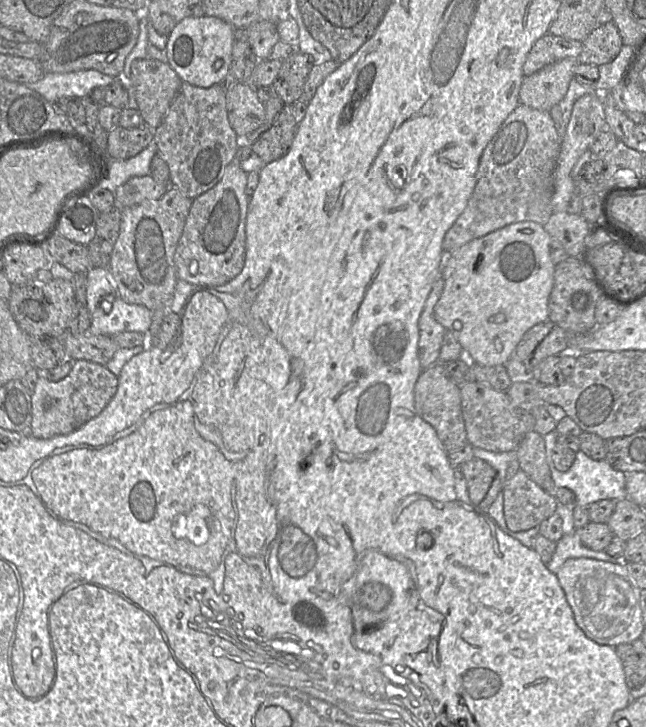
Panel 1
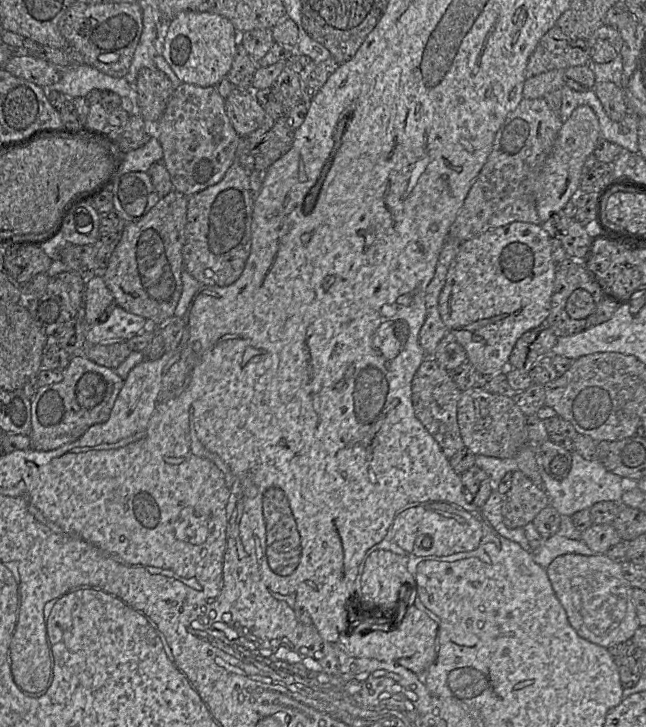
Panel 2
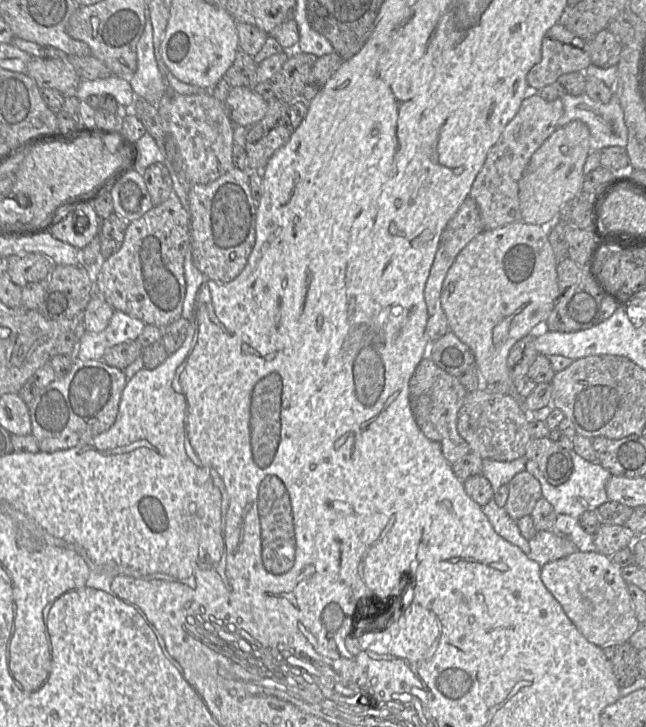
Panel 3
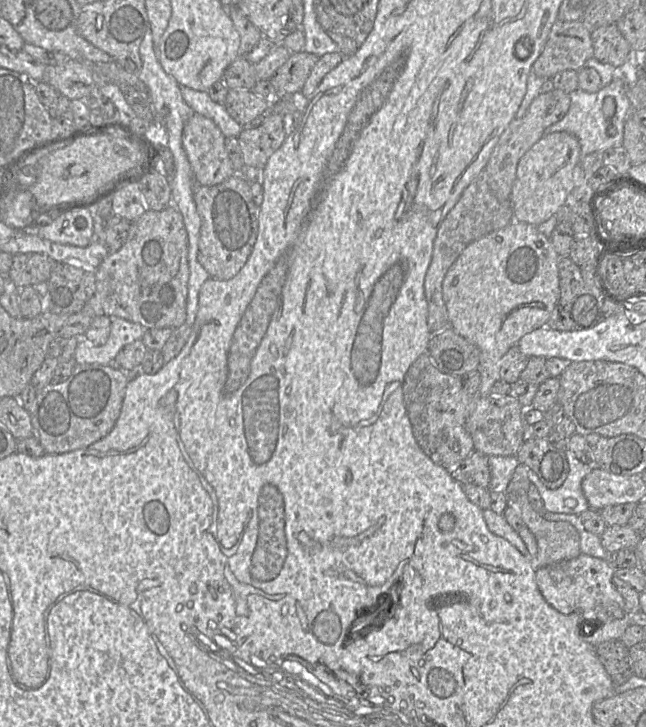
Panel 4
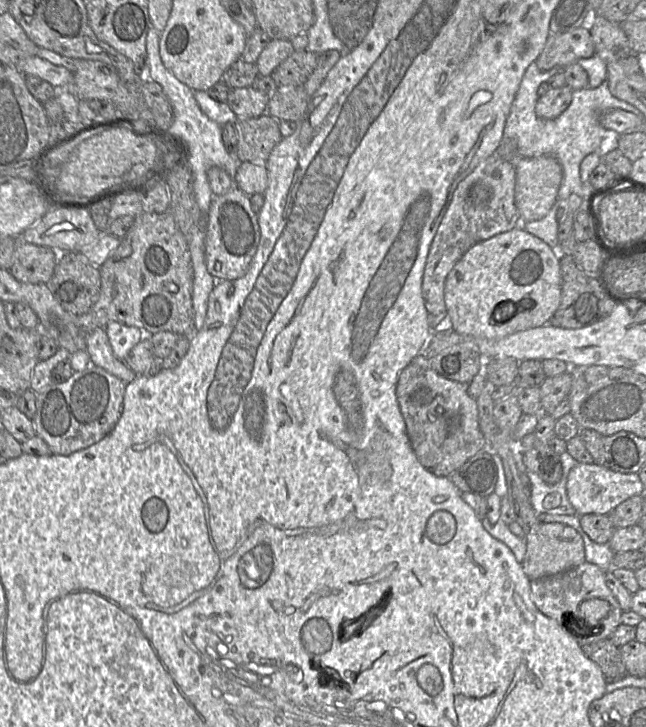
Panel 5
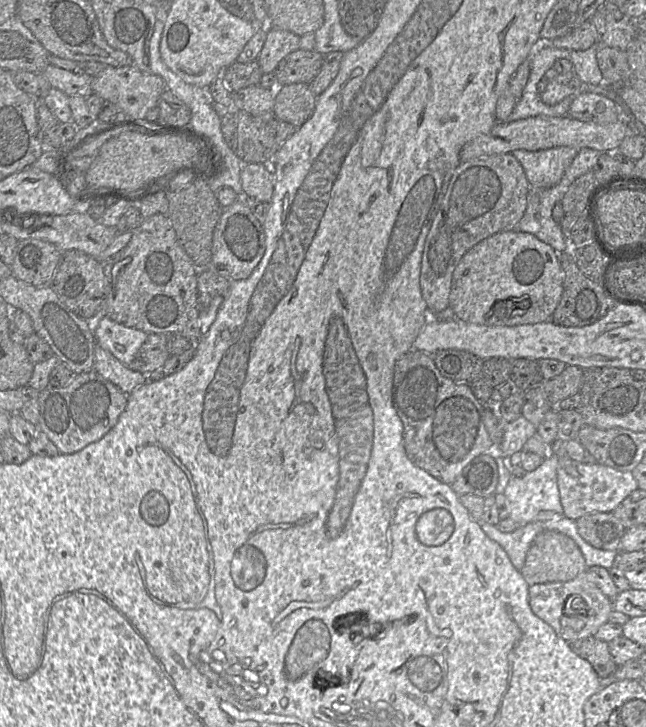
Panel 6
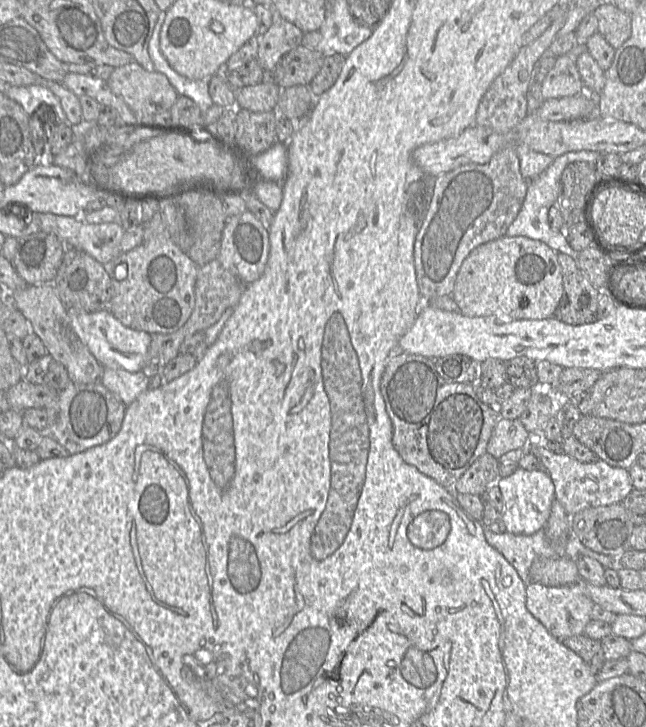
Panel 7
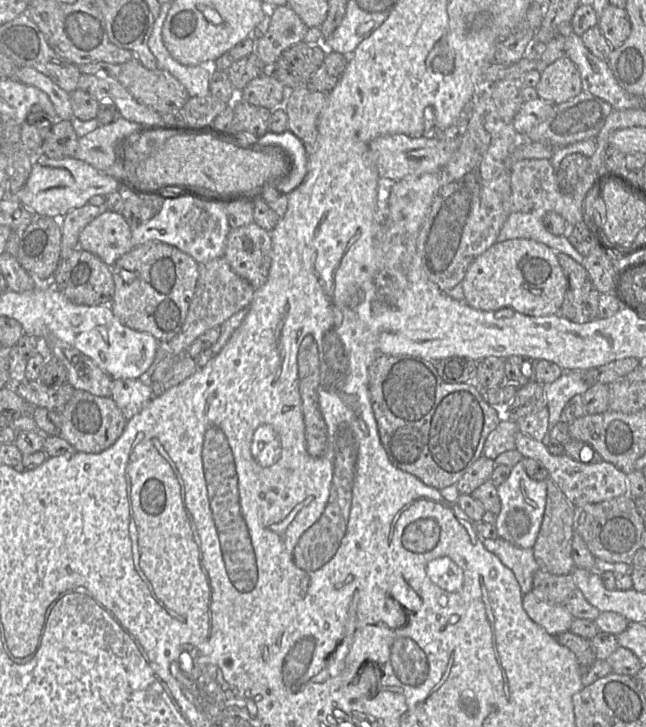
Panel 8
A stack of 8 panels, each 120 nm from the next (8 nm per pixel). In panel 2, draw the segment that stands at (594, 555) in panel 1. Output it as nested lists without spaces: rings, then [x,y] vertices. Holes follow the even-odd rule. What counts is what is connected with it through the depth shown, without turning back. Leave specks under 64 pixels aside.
[[[555,534],[546,539],[544,544],[532,551],[534,561],[547,569],[551,562],[559,556],[565,554],[579,554],[585,556],[596,555],[582,540],[569,539],[559,534]]]

